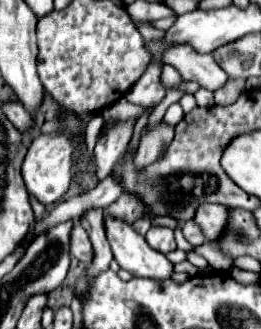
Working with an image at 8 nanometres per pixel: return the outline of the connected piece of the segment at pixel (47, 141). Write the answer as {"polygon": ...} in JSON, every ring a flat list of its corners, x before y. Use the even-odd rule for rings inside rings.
{"polygon":[[41,134,33,140,33,144,27,150,27,156,21,166,25,188,31,196,35,196,43,206,51,206,53,202,61,200,63,194,69,190,71,184,71,144,63,140,59,134]]}

